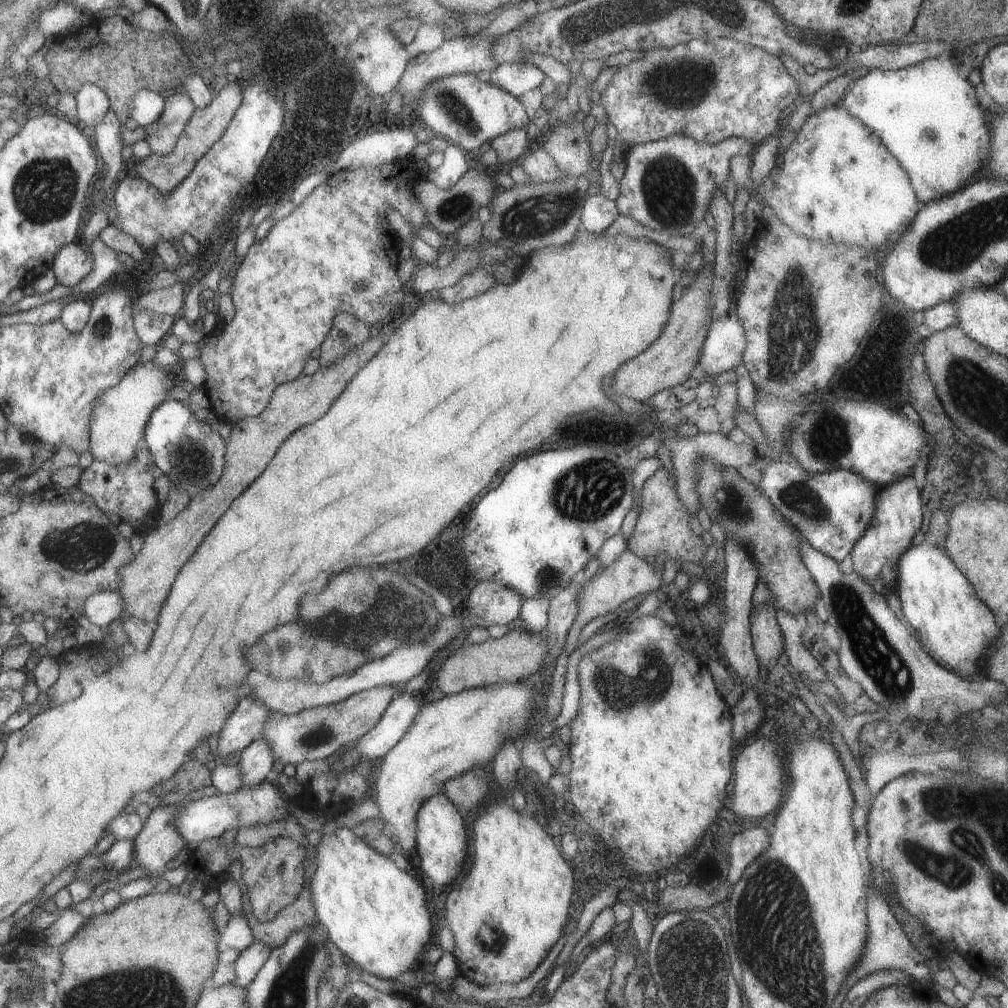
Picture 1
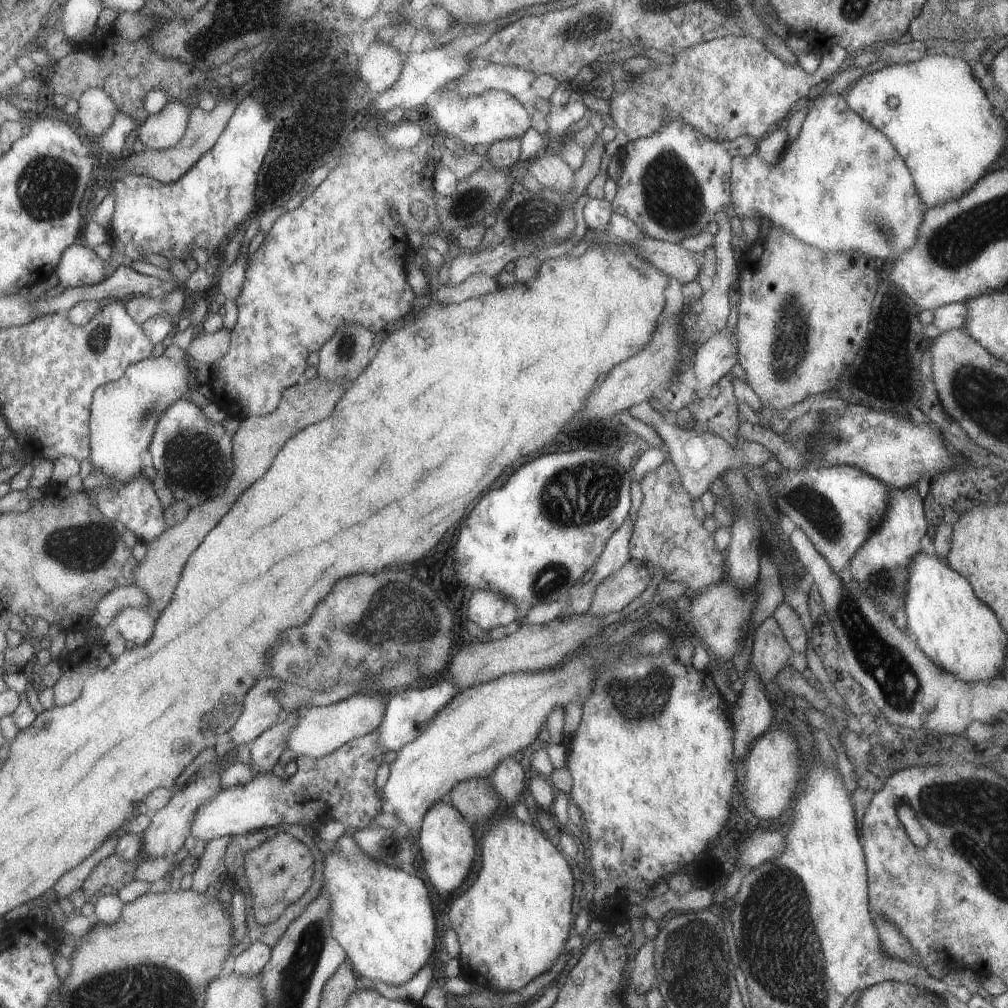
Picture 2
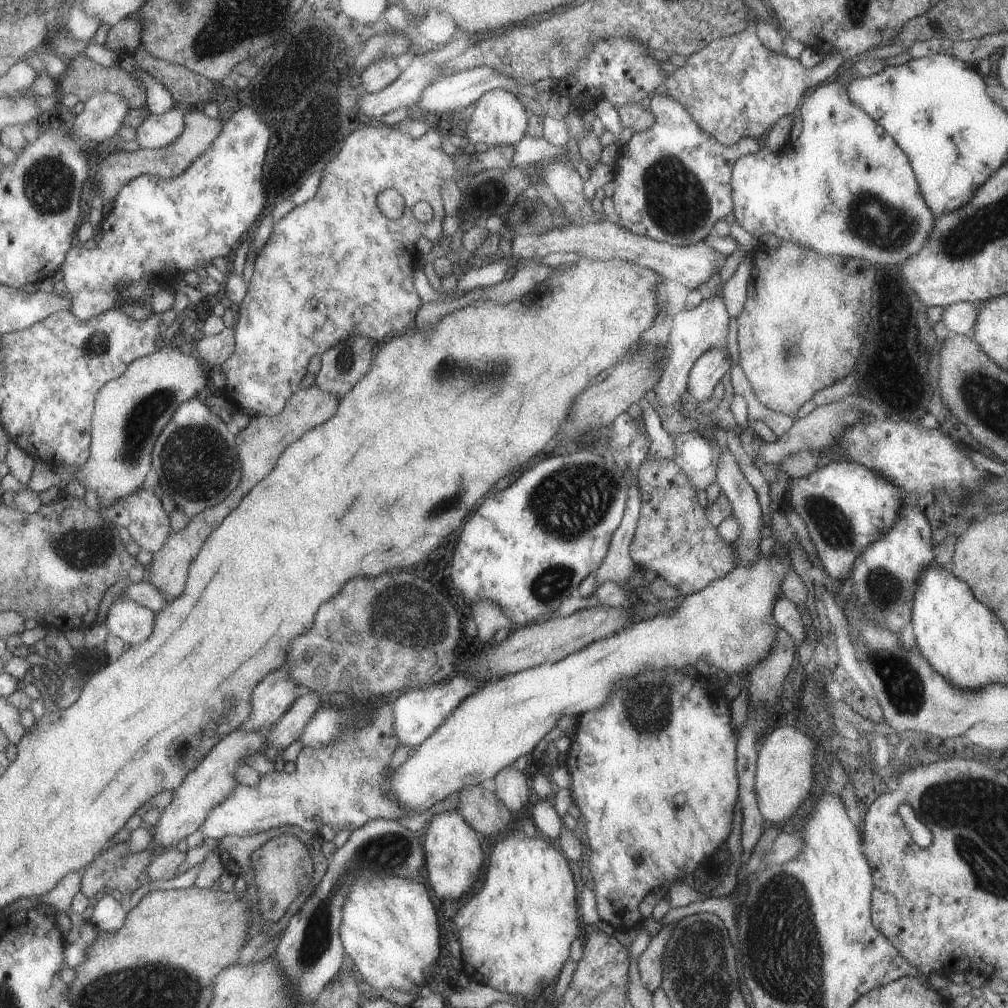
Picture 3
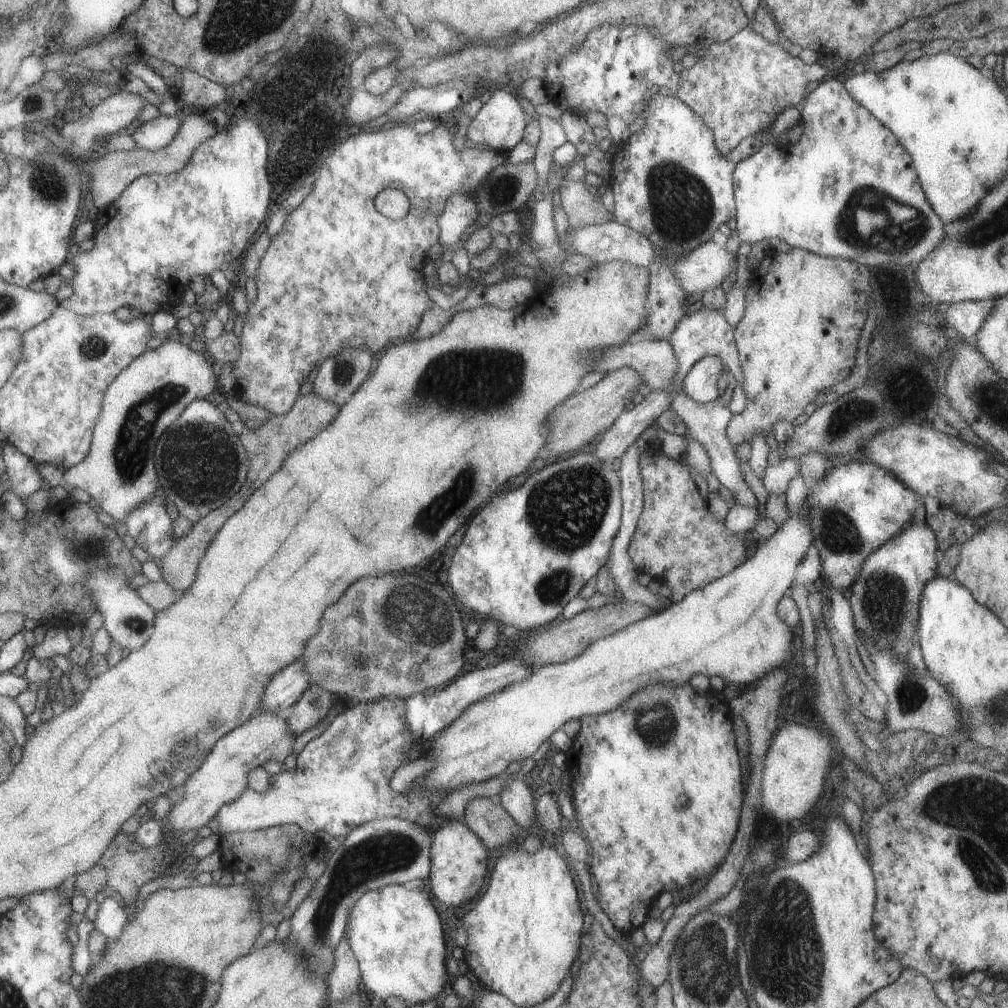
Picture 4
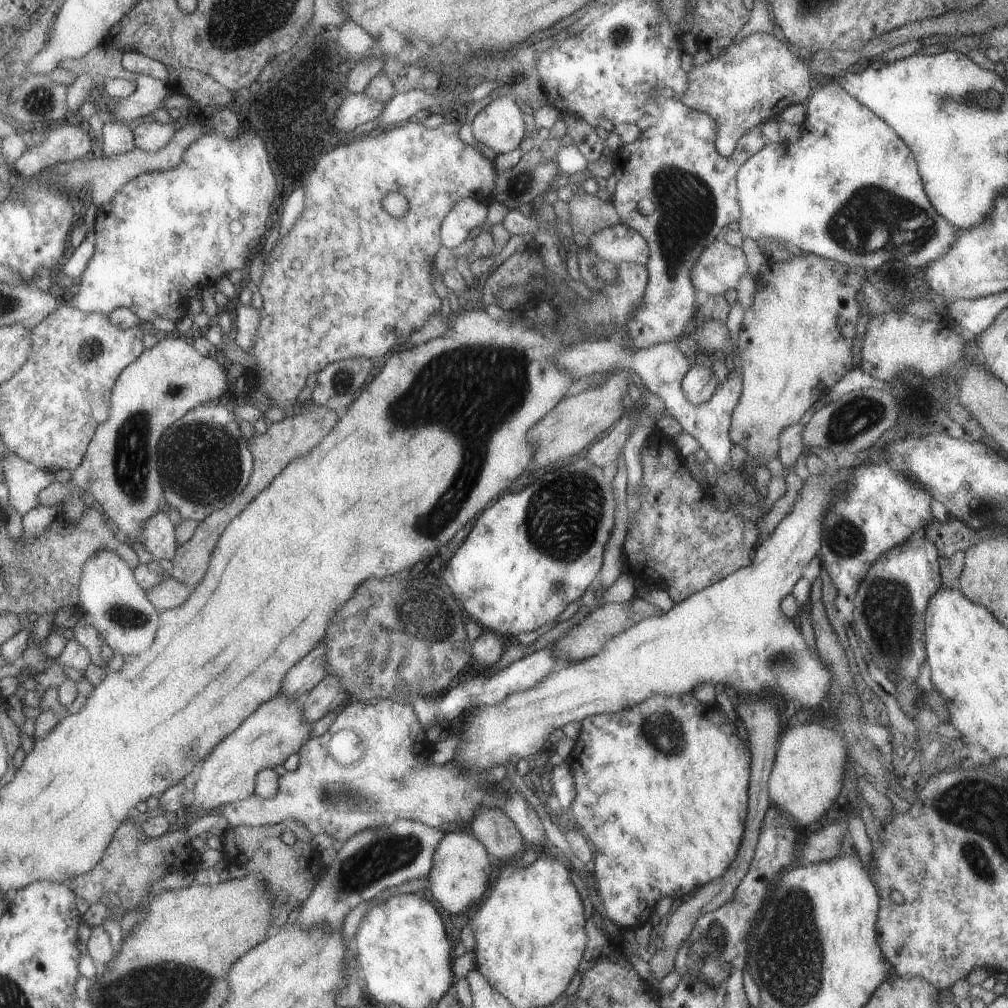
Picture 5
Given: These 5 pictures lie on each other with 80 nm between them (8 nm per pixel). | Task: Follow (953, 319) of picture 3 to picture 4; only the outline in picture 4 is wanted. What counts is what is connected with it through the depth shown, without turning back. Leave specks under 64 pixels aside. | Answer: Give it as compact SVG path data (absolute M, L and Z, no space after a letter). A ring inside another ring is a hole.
M997 299L951 303L945 313L945 326L952 326L959 336L972 341L984 318L993 310Z

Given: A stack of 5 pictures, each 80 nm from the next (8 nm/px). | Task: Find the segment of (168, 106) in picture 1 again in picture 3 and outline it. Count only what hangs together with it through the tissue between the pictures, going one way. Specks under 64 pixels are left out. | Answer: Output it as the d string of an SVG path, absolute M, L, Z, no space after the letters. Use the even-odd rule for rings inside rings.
M171 108L167 113L150 116L135 128L134 141L139 147L157 149L167 146L183 132L184 112Z

